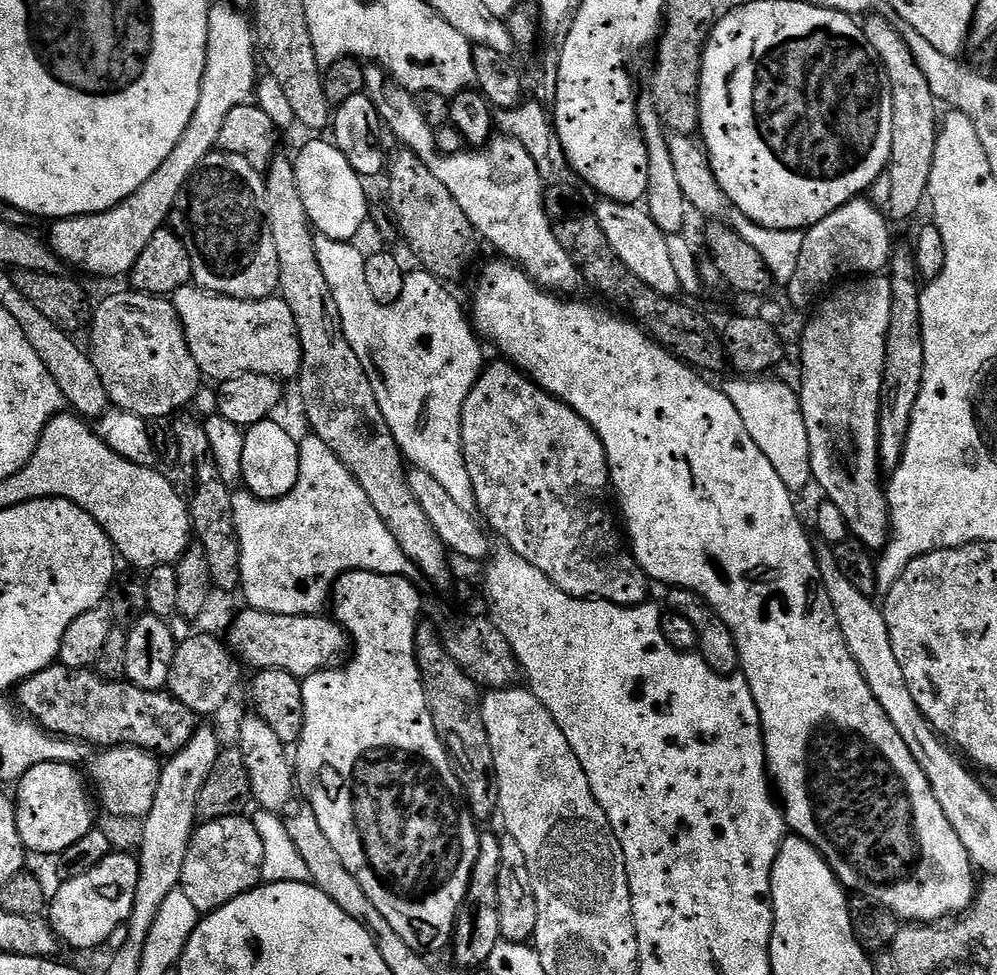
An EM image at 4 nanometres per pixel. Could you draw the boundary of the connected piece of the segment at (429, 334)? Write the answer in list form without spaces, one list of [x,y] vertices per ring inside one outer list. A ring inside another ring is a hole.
[[[316,236],[316,257],[326,282],[330,282],[334,302],[338,302],[338,314],[346,342],[358,354],[358,362],[366,370],[378,398],[378,406],[390,426],[390,434],[398,442],[400,452],[412,468],[426,470],[450,494],[451,500],[462,510],[477,511],[474,486],[470,482],[470,470],[466,470],[466,458],[462,450],[462,406],[474,386],[474,382],[486,367],[481,341],[470,323],[469,317],[460,309],[460,304],[447,292],[445,285],[435,276],[423,270],[409,271],[404,277],[404,289],[393,304],[374,302],[370,286],[364,277],[365,253],[356,249],[355,243],[347,240],[331,240]]]

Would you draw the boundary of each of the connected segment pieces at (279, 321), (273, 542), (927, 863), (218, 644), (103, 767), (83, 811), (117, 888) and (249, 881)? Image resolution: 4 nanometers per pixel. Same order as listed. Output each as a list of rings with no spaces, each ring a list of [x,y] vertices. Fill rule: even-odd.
[[[189,286],[173,292],[170,299],[184,327],[190,354],[194,354],[194,362],[200,367],[201,377],[216,380],[212,382],[223,382],[247,372],[272,376],[281,382],[295,381],[299,377],[302,342],[298,338],[298,326],[294,326],[294,314],[279,295],[267,296],[264,300],[239,300]]]
[[[308,434],[299,441],[300,465],[298,482],[290,494],[280,500],[260,500],[247,490],[232,493],[234,526],[238,530],[238,542],[242,562],[240,563],[240,583],[242,593],[248,601],[247,607],[257,608],[270,614],[294,614],[295,616],[315,616],[325,611],[336,577],[345,572],[373,572],[383,576],[417,575],[416,566],[406,558],[398,538],[390,534],[386,522],[378,518],[378,510],[370,506],[366,490],[358,486],[354,474],[342,466],[342,462],[322,442],[322,438]]]
[[[495,259],[481,270],[480,277],[476,280],[476,289],[472,292],[470,320],[475,331],[481,337],[493,336],[505,361],[515,364],[538,387],[558,397],[563,404],[571,406],[598,434],[608,455],[610,488],[614,493],[615,503],[616,500],[620,503],[619,515],[626,529],[627,543],[649,581],[656,583],[657,580],[660,584],[668,584],[667,586],[672,588],[685,588],[698,594],[720,615],[722,622],[730,630],[736,643],[739,667],[748,679],[748,685],[754,694],[754,702],[758,706],[760,729],[764,732],[764,759],[768,762],[768,775],[778,793],[787,827],[824,855],[824,859],[828,861],[841,884],[849,889],[857,888],[864,896],[876,892],[877,898],[880,899],[877,900],[879,907],[891,912],[901,921],[930,924],[967,912],[978,891],[978,880],[972,877],[972,872],[974,873],[972,859],[968,857],[966,846],[962,846],[962,838],[954,834],[954,826],[946,822],[946,814],[942,814],[942,806],[938,806],[938,798],[934,798],[934,790],[922,766],[918,766],[914,754],[910,754],[910,746],[902,742],[902,734],[894,730],[894,722],[890,722],[886,710],[882,710],[882,706],[874,698],[846,642],[840,638],[838,618],[834,618],[834,606],[830,606],[830,594],[826,594],[826,586],[822,582],[820,564],[816,560],[816,548],[814,543],[812,544],[813,537],[810,532],[808,537],[808,532],[804,529],[799,514],[796,513],[796,504],[792,501],[795,500],[793,493],[788,491],[786,482],[778,478],[778,470],[770,466],[770,458],[766,458],[762,450],[758,450],[754,438],[750,438],[750,430],[746,430],[746,422],[742,422],[742,414],[738,414],[734,402],[730,402],[730,398],[719,387],[707,384],[703,380],[705,377],[691,364],[679,360],[675,352],[660,347],[631,319],[607,307],[595,308],[592,304],[572,300],[576,298],[561,298],[538,287],[512,261]]]
[[[188,636],[176,645],[174,662],[170,666],[167,691],[182,706],[190,706],[197,717],[212,716],[232,696],[236,688],[234,657],[225,641],[216,636]]]
[[[106,748],[103,749],[99,753],[101,756],[97,758],[96,761],[93,759],[91,761],[92,764],[92,780],[94,783],[96,783],[96,792],[95,795],[98,797],[100,795],[100,800],[102,803],[104,803],[104,808],[106,811],[109,812],[112,816],[121,816],[124,820],[136,820],[139,821],[141,818],[146,817],[150,814],[150,806],[154,806],[154,794],[158,794],[158,780],[160,778],[160,770],[162,767],[161,761],[157,759],[153,753],[147,752],[146,750],[142,750],[141,748]]]
[[[41,766],[39,768],[32,768],[28,771],[27,774],[24,775],[18,781],[18,787],[20,788],[16,792],[16,796],[14,795],[14,803],[16,806],[16,821],[18,822],[18,834],[22,838],[22,842],[24,843],[25,849],[29,853],[32,852],[41,852],[42,855],[48,856],[53,852],[53,854],[59,854],[64,852],[70,846],[74,846],[74,842],[78,842],[78,838],[82,838],[82,834],[86,834],[87,832],[91,832],[94,827],[94,821],[92,821],[92,800],[93,797],[90,795],[88,797],[88,792],[84,789],[84,780],[79,776],[77,769],[72,766]]]
[[[113,851],[101,864],[94,866],[90,874],[82,874],[73,880],[63,881],[60,889],[50,896],[50,903],[46,909],[46,919],[51,924],[57,937],[65,945],[77,948],[80,952],[88,952],[91,948],[100,948],[116,931],[123,929],[128,923],[130,914],[134,910],[134,894],[138,894],[138,874],[140,862],[135,855],[128,852]]]
[[[245,815],[223,816],[201,823],[193,832],[180,879],[186,898],[200,913],[207,914],[257,887],[263,879],[261,844],[255,821]]]

